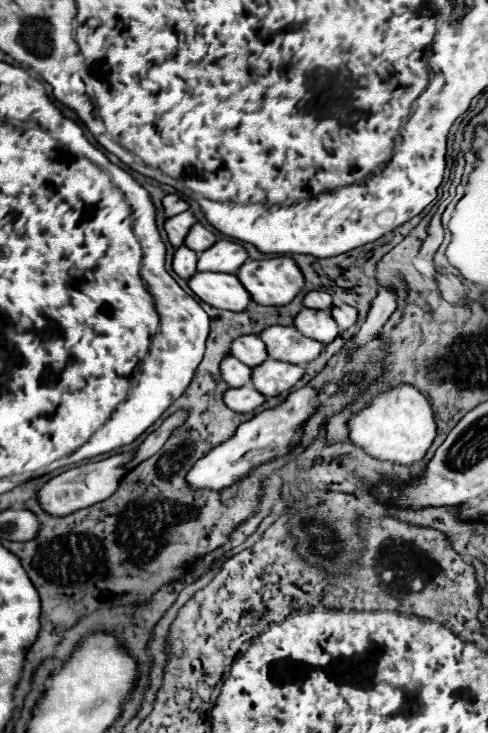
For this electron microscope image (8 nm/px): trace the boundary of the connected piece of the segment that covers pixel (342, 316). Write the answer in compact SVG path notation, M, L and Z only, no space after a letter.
M334 305L332 307L332 317L334 317L334 321L338 323L338 329L340 331L344 331L344 329L348 329L350 325L354 325L356 323L356 319L358 319L358 311L354 309L354 307L350 307L350 305Z

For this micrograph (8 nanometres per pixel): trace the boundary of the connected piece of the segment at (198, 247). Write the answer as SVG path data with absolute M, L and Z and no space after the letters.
M194 223L192 229L188 231L184 243L186 243L188 247L192 247L194 251L202 253L202 251L206 251L208 247L212 247L212 245L216 243L216 237L214 237L214 233L210 233L210 231L208 231L206 227L202 227L200 223Z

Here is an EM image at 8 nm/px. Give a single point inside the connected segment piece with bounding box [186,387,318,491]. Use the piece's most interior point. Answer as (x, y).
(268, 434)

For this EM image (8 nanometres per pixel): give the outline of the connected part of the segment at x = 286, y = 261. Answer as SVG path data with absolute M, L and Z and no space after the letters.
M272 257L264 261L248 259L236 275L254 303L274 301L262 305L290 303L304 287L304 277L290 257Z

